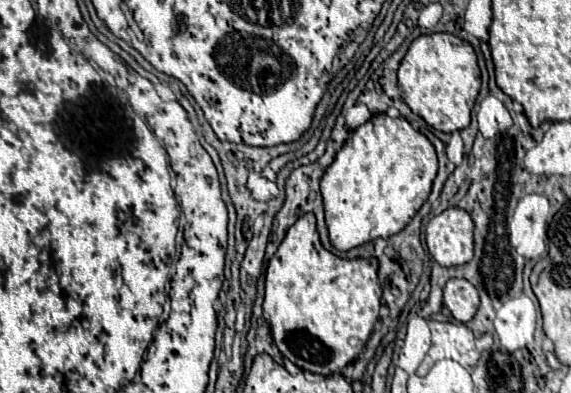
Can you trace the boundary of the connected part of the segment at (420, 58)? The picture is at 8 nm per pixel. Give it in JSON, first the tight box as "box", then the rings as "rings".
{"box":[399,33,481,133],"rings":[[[451,33],[417,37],[401,61],[399,89],[409,109],[423,117],[433,129],[453,133],[469,127],[471,109],[481,89],[481,71],[473,47]]]}

